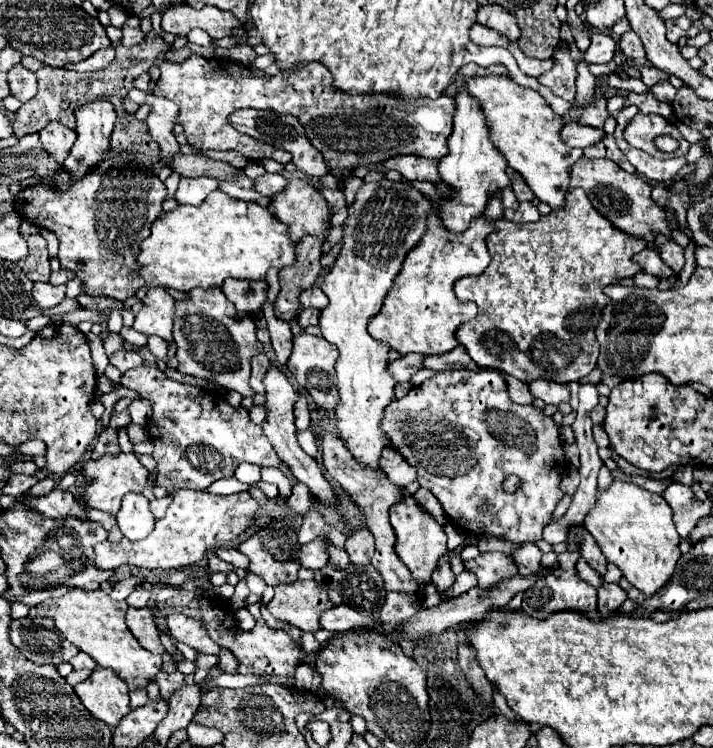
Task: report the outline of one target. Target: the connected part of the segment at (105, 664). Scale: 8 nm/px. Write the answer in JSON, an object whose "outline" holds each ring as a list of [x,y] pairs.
{"outline":[[[71,588],[61,598],[51,598],[39,606],[33,606],[29,612],[29,618],[31,620],[37,620],[37,618],[55,620],[59,632],[71,644],[87,652],[101,668],[115,670],[117,676],[127,682],[129,690],[139,690],[139,688],[145,688],[153,680],[153,676],[161,672],[163,660],[161,656],[145,652],[145,648],[141,648],[137,638],[129,632],[125,624],[127,608],[129,608],[127,602],[111,600],[103,590],[87,592],[81,588]]]}

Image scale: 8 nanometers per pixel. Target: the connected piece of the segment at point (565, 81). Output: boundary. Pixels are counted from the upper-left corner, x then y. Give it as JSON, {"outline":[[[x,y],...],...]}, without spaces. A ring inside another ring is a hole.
{"outline":[[[561,42],[555,46],[555,54],[553,54],[555,66],[541,74],[537,80],[551,88],[557,96],[561,96],[567,102],[573,102],[575,98],[575,78],[577,78],[577,66],[575,60],[571,58],[571,50],[567,42]]]}

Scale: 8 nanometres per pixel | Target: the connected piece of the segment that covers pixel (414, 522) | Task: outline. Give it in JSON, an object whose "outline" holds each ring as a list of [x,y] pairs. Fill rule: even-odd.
{"outline":[[[401,488],[401,494],[403,494],[403,500],[391,508],[391,526],[397,536],[395,552],[403,560],[403,564],[411,570],[415,580],[421,584],[431,578],[433,568],[437,566],[437,560],[447,552],[447,534],[443,526],[417,504],[413,494],[407,494],[405,488]]]}

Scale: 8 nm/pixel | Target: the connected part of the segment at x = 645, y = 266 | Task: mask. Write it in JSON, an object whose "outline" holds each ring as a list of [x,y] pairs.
{"outline":[[[645,248],[641,254],[637,254],[637,264],[641,266],[643,272],[647,272],[647,274],[651,274],[651,276],[657,276],[659,280],[661,280],[661,278],[667,280],[667,278],[673,276],[671,268],[663,264],[663,260],[659,258],[659,254],[657,254],[655,250]]]}

